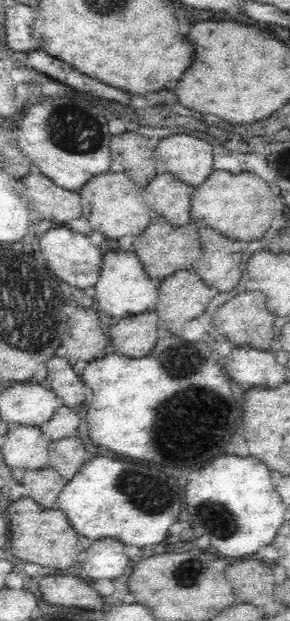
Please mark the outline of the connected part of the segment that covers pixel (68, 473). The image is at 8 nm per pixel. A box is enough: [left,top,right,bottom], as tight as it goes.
[47,435,92,481]

